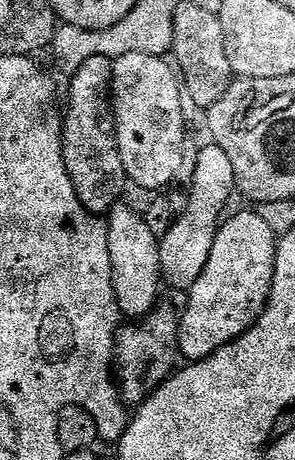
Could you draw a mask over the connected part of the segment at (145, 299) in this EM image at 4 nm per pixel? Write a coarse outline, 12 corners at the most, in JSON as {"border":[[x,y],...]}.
{"border":[[131,206],[106,215],[124,319],[155,309],[160,238]]}

